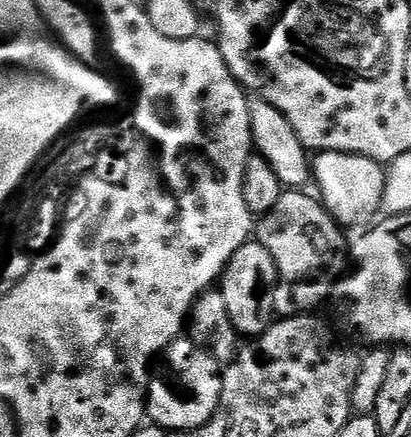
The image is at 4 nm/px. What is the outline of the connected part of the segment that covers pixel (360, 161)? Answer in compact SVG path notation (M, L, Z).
M323 151L312 160L311 166L313 183L321 190L319 198L329 211L329 216L341 224L342 228L361 226L364 228L378 218L385 184L385 167L382 164L362 155Z

